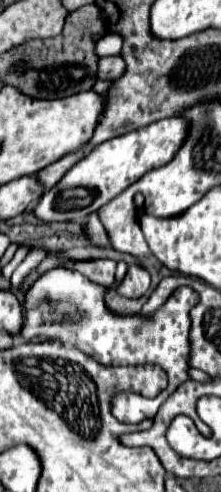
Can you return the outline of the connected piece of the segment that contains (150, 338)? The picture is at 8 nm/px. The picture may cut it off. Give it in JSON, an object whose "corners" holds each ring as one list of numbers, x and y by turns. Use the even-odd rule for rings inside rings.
{"corners":[[52,269,44,273,24,295,24,325,20,335,26,341,46,339,58,341,66,347,74,347,84,355,90,355,96,361,114,361,114,351,146,351,144,363,158,363,168,373,168,387,154,399,122,393,112,401,112,415,122,423,140,423,142,419,154,419,160,403,164,403,174,391,176,385,182,385,190,379,190,315,188,311,198,305,198,293,190,287,178,287,166,299,166,303,154,311,150,317,136,315,118,315,108,309,104,297,108,289,90,281,74,269],[108,339,108,341,102,341],[96,349,100,349,96,353]]}

